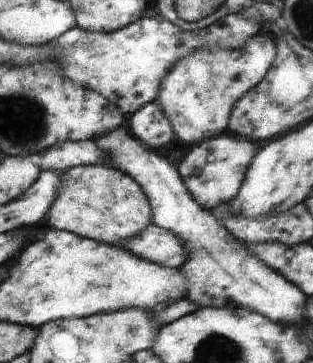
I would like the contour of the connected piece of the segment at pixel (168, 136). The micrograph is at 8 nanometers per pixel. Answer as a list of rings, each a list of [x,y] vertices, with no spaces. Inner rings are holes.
[[[158,102],[146,103],[127,121],[127,129],[148,149],[166,146],[175,137],[168,117]]]

